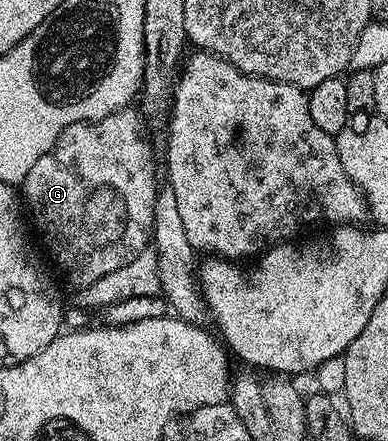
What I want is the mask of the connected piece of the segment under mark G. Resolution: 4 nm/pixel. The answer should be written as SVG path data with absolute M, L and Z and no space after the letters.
M134 108L117 110L99 122L77 122L64 128L53 148L32 164L32 172L28 172L20 190L29 221L32 226L34 221L51 260L62 269L71 287L92 285L102 276L136 261L151 245L154 205L160 187L154 175L154 150L149 140L142 138L142 118Z

